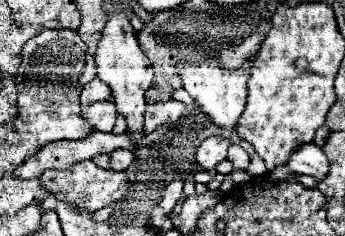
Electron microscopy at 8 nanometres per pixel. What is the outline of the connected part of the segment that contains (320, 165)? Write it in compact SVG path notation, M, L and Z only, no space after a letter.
M312 142L296 148L296 152L292 152L292 156L284 166L294 174L308 174L316 180L322 180L328 174L328 160L322 148L318 148Z

